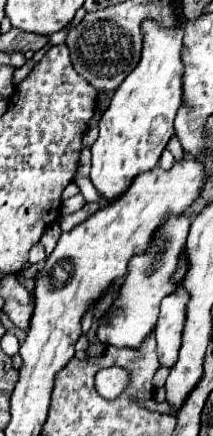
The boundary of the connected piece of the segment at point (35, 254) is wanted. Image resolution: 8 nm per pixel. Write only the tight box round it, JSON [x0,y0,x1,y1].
[18,242,47,276]

